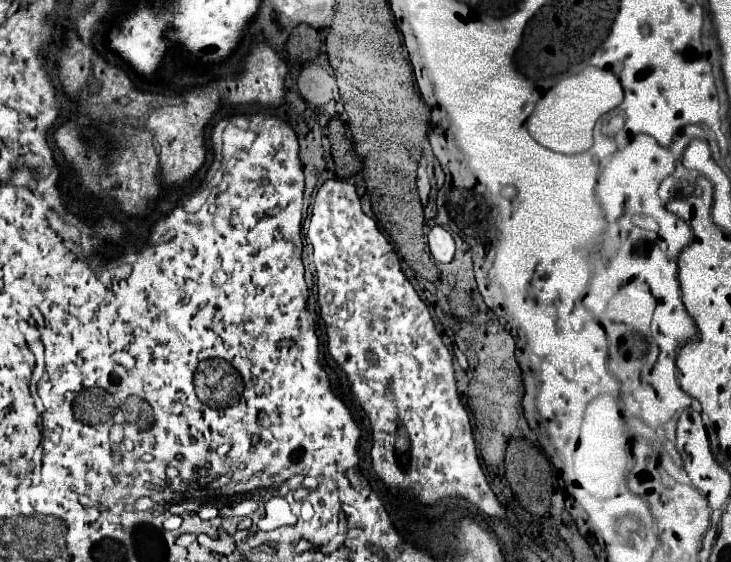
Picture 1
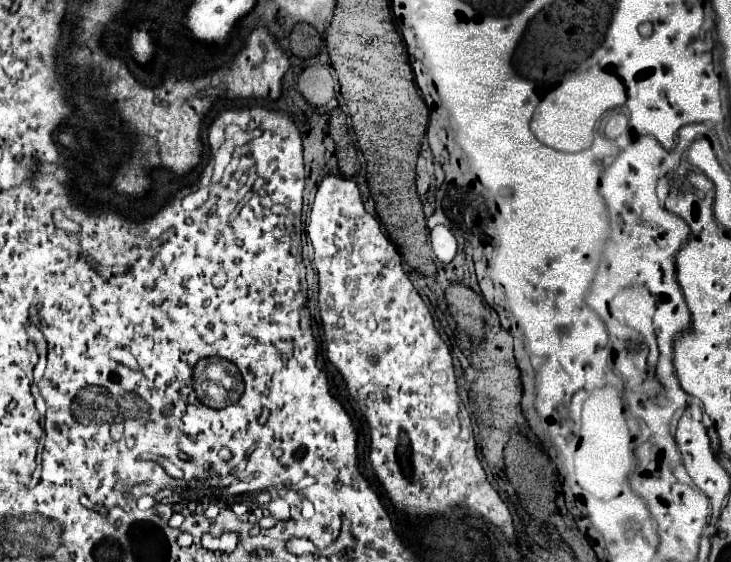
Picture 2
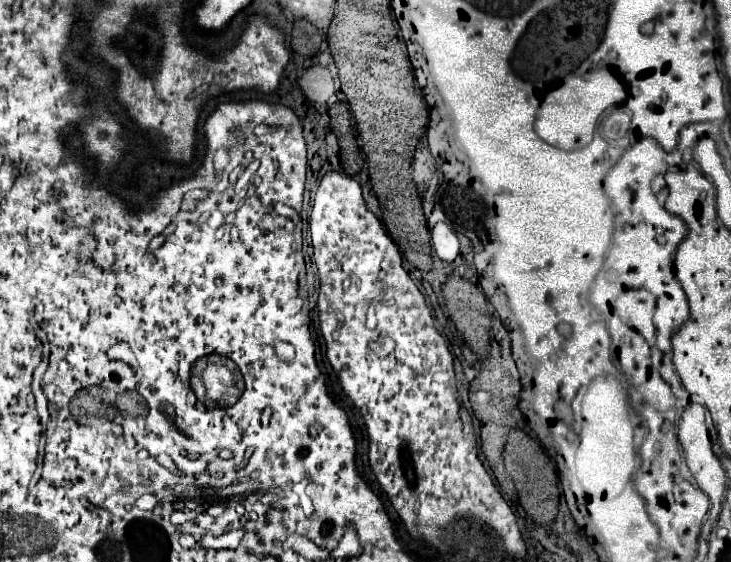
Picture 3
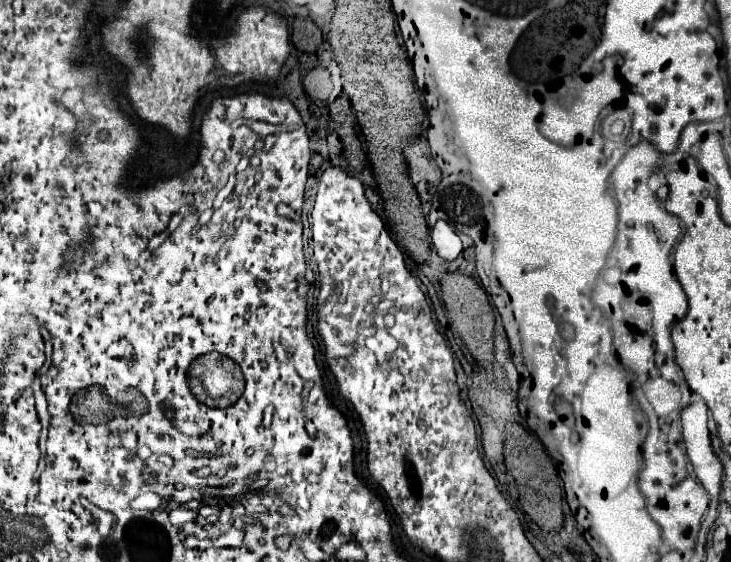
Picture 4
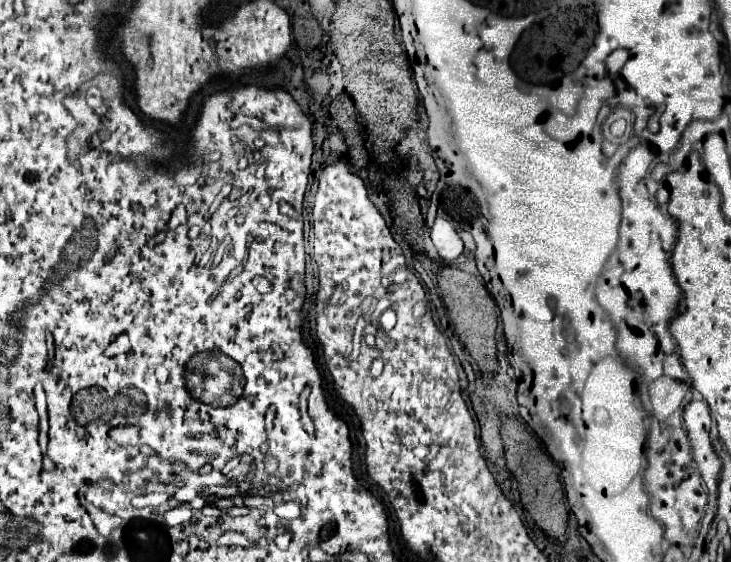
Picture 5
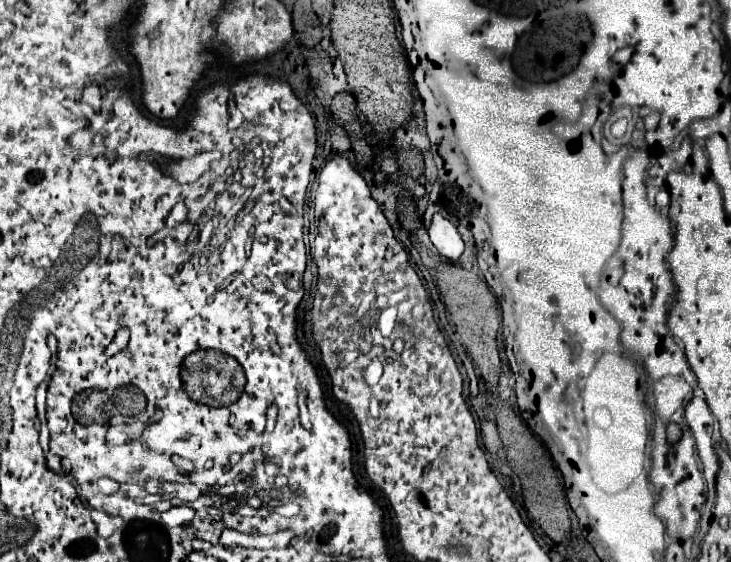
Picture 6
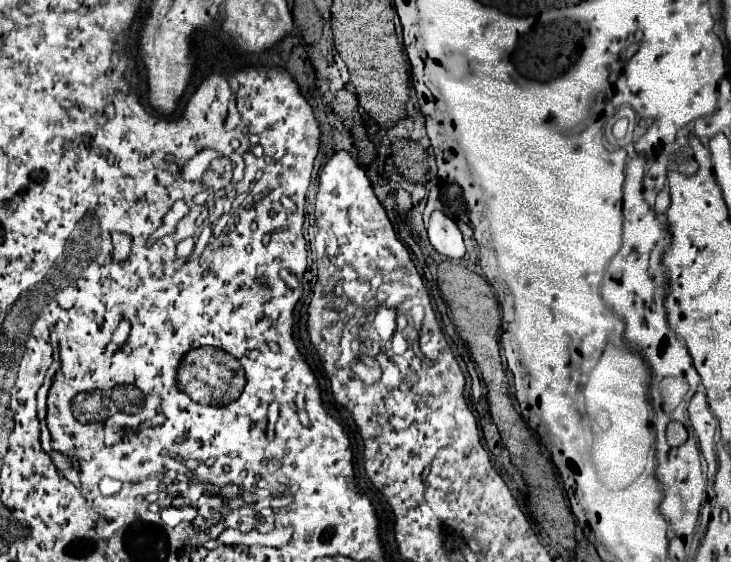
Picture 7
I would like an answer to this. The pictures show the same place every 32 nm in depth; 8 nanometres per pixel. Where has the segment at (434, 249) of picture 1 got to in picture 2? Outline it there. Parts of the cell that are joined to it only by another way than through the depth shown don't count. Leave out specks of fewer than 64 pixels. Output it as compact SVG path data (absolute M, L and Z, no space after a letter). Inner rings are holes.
M434 226L430 230L430 244L432 244L432 252L440 262L452 262L452 258L456 256L456 238L450 234L450 230L446 226Z

